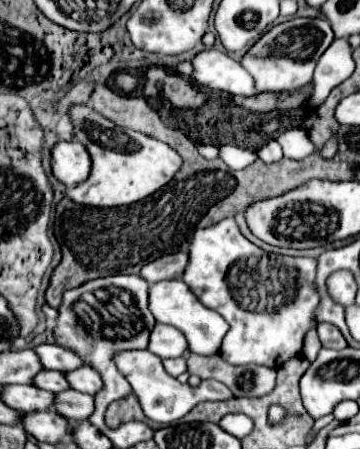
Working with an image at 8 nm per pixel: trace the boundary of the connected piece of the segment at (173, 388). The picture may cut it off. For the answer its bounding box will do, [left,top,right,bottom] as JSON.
[115,349,233,425]

